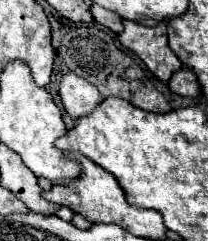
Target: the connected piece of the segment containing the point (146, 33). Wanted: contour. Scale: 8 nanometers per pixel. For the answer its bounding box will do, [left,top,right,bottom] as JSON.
[118,21,182,83]

